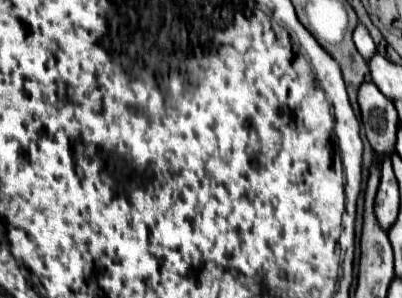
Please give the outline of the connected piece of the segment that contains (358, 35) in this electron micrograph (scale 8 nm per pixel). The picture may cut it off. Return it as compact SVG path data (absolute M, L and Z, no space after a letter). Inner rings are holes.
M357 25L355 27L355 31L353 31L353 41L355 41L355 47L359 49L359 53L369 61L373 55L375 55L375 43L373 43L373 39L371 39L371 35L369 35L369 31L365 29L365 25Z

